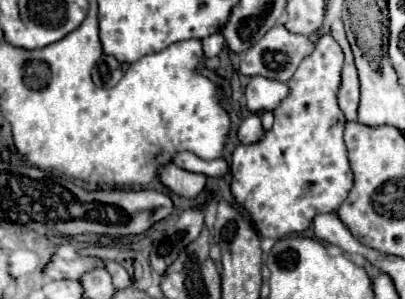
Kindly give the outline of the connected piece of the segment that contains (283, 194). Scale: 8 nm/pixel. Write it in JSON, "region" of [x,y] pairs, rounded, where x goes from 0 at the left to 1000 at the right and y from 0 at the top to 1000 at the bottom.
{"region":[[[795,114],[780,134],[775,174],[756,187],[721,268],[711,268],[711,321],[672,368],[677,421],[657,441],[652,468],[637,482],[593,482],[573,515],[568,548],[568,635],[578,676],[617,722],[617,749],[642,796],[691,803],[716,783],[746,783],[765,763],[780,716],[830,709],[840,682],[859,662],[874,622],[874,582],[864,562],[854,482],[844,468],[854,395],[830,341],[830,294],[840,288],[840,227],[849,181],[815,114]]]}

